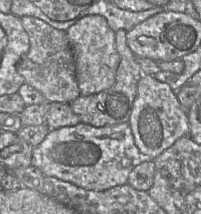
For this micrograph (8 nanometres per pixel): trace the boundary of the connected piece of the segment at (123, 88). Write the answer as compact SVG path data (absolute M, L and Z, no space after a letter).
M121 29L115 32L115 48L120 61L116 71L114 85L96 94L88 96L80 95L69 103L72 111L80 117L82 123L93 127L103 127L129 122L133 103L137 94L137 84L142 76L142 70L137 62L137 57L127 45L126 36L126 30Z

